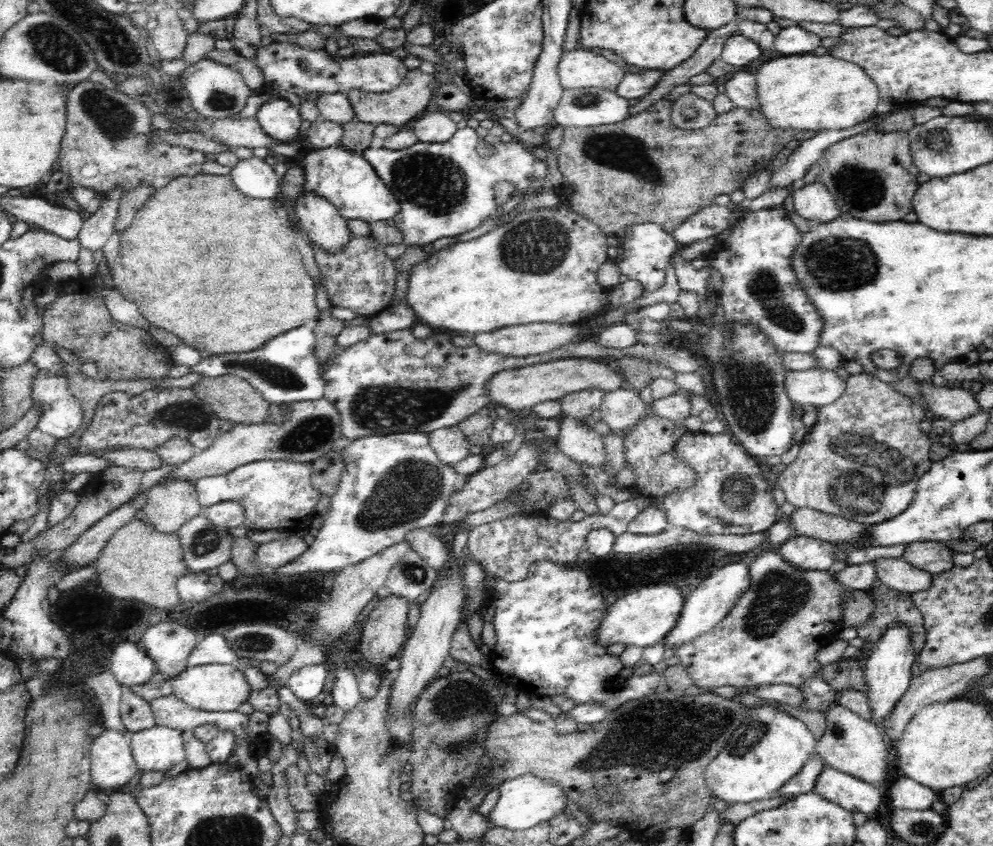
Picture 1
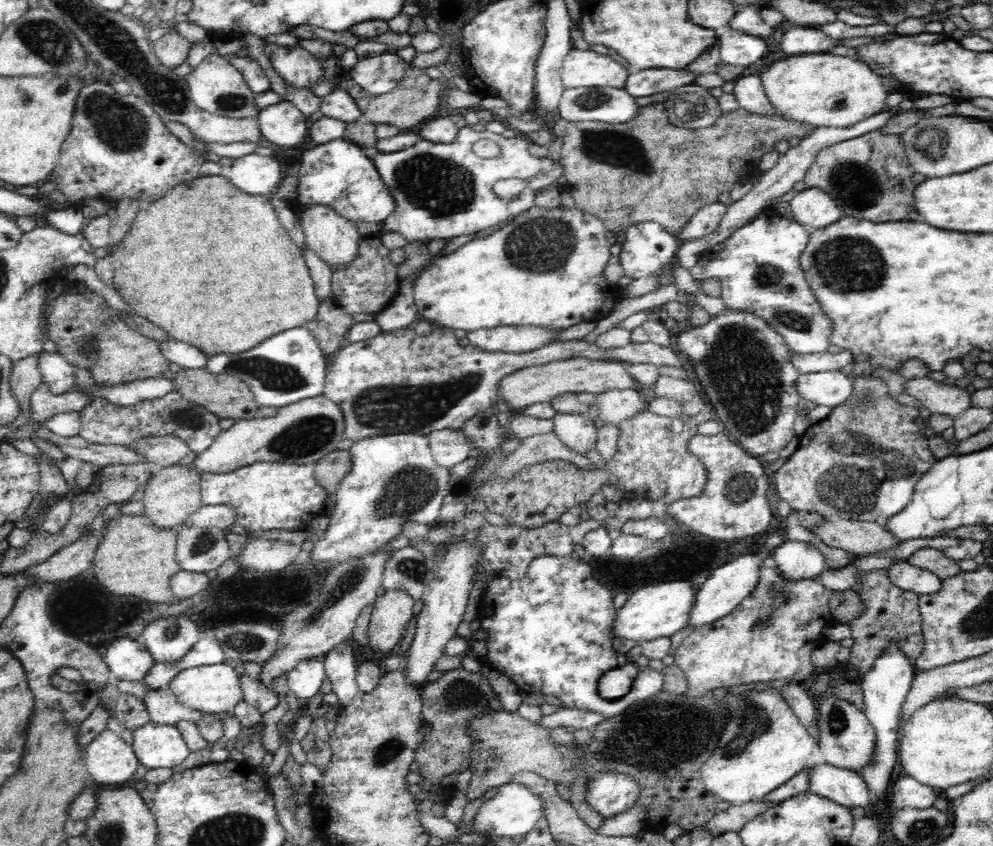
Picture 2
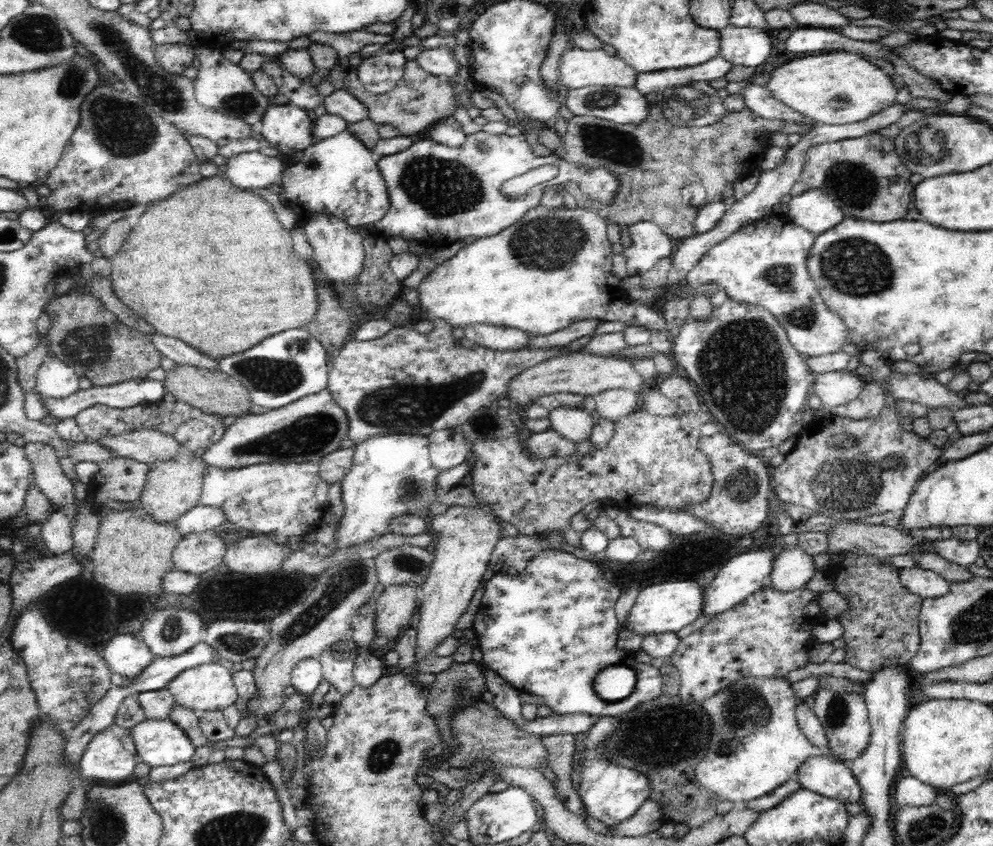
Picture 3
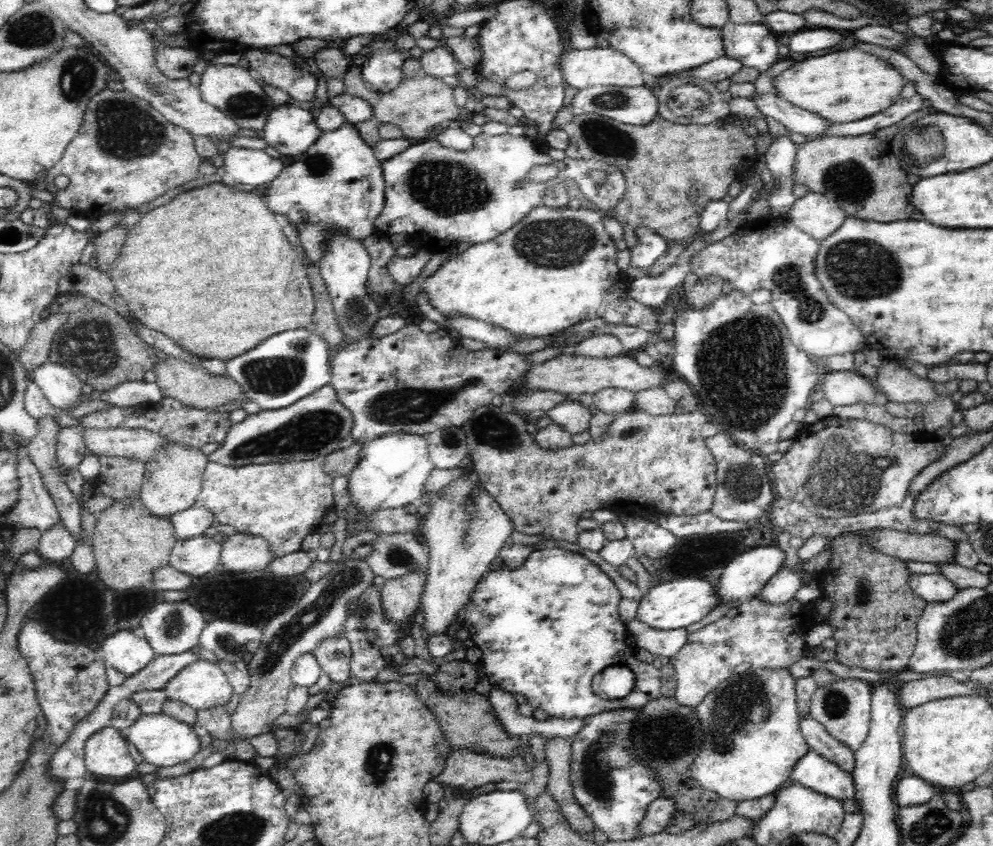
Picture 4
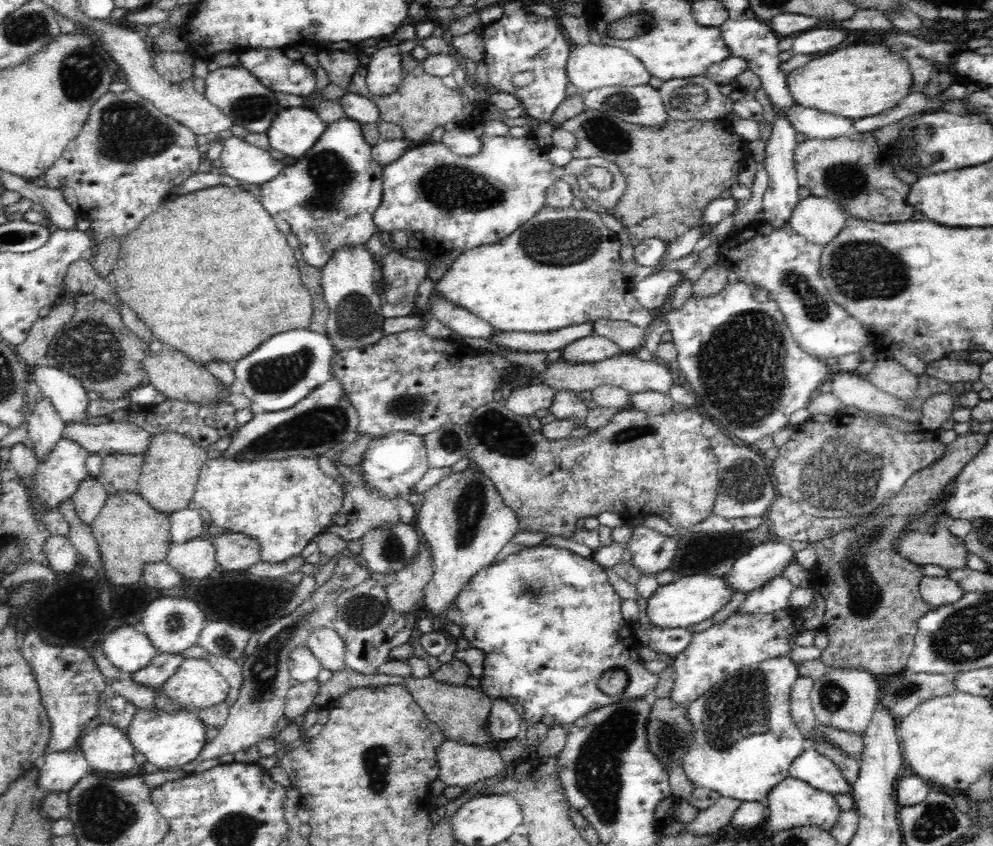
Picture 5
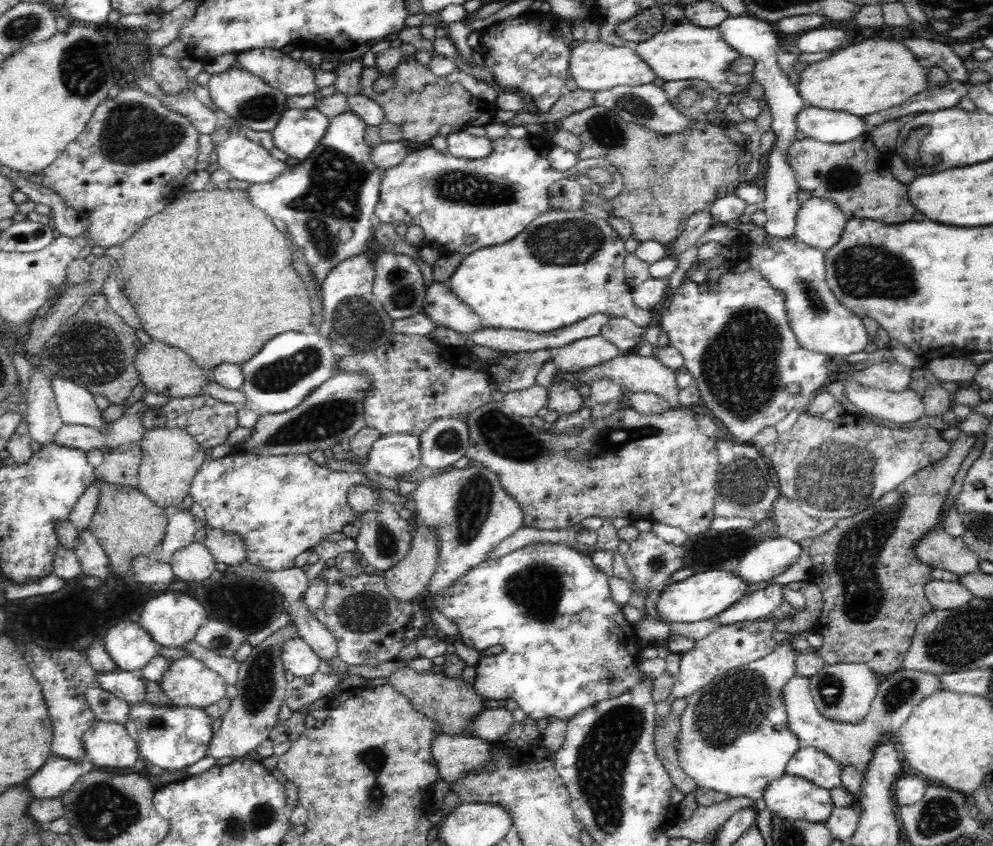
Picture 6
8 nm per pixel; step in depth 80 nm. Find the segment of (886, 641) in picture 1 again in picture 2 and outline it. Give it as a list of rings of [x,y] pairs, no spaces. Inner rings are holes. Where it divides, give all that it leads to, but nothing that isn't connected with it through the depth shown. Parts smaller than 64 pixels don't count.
[[[890,648],[884,656],[880,656],[873,662],[873,668],[863,674],[859,681],[864,693],[865,715],[874,727],[875,740],[871,758],[858,768],[859,776],[862,776],[863,784],[866,784],[868,793],[872,792],[878,800],[884,798],[884,792],[890,782],[892,768],[896,766],[898,752],[896,752],[896,736],[901,724],[901,706],[905,701],[912,681],[916,676],[913,659],[903,656],[902,652]]]

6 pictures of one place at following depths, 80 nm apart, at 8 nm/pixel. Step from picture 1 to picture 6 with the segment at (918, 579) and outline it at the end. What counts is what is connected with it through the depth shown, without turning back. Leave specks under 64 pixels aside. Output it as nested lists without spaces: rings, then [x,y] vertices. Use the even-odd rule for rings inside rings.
[[[932,580],[925,586],[925,596],[934,609],[958,609],[973,600],[974,596],[962,583]]]

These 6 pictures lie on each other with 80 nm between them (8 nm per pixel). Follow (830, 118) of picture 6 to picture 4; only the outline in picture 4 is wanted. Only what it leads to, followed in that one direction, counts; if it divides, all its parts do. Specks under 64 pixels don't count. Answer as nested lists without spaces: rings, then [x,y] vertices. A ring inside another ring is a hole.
[[[776,92],[753,93],[750,98],[756,103],[758,111],[764,117],[774,118],[781,125],[786,126],[790,133],[804,134],[808,140],[814,135],[828,132],[829,126],[832,124],[830,121],[818,117],[818,114],[803,110],[781,96],[778,97]]]

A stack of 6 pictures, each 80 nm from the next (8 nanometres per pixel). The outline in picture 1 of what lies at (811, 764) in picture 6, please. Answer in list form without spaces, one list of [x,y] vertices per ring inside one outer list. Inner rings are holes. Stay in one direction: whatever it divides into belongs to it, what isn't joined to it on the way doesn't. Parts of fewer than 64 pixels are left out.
[[[830,766],[822,768],[814,788],[814,792],[822,795],[825,800],[838,804],[842,809],[850,810],[852,813],[867,814],[868,817],[874,817],[880,804],[886,800],[886,794],[877,787]]]

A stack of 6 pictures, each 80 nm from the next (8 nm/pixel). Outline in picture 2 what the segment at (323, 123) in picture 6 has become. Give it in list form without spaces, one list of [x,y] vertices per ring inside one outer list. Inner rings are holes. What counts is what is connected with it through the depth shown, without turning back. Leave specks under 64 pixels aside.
[[[290,101],[264,107],[256,120],[262,136],[283,150],[294,148],[308,138],[310,121]]]

